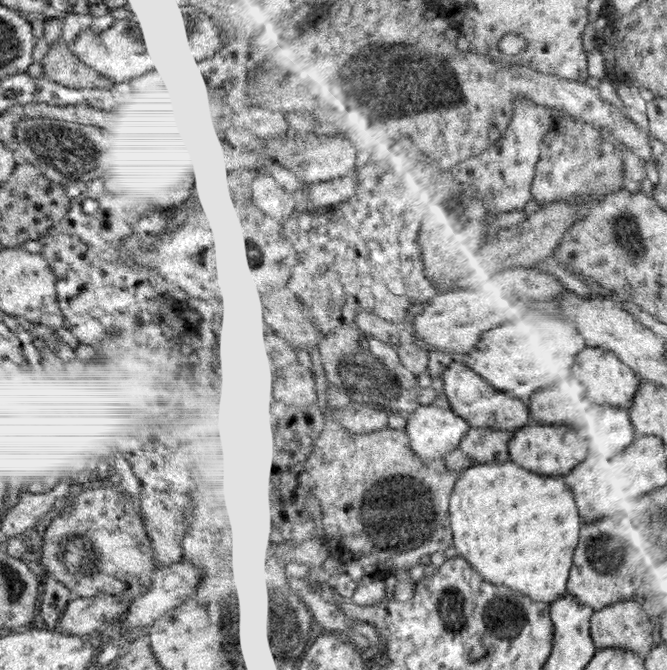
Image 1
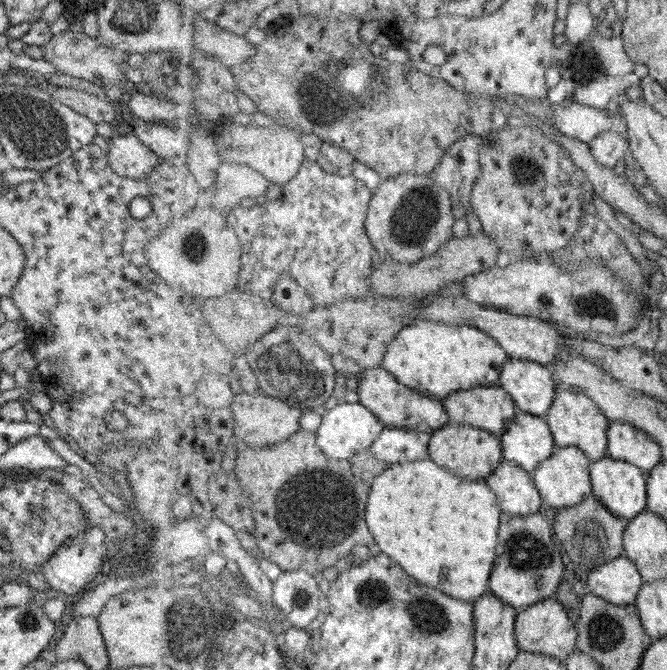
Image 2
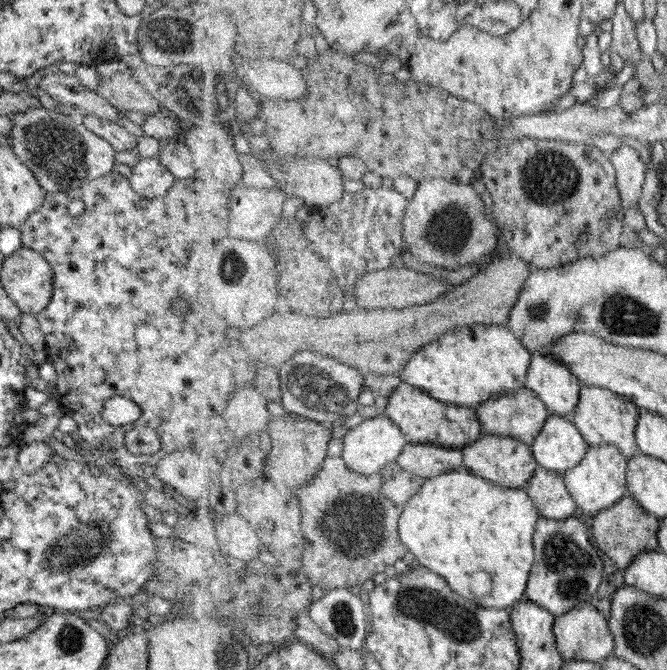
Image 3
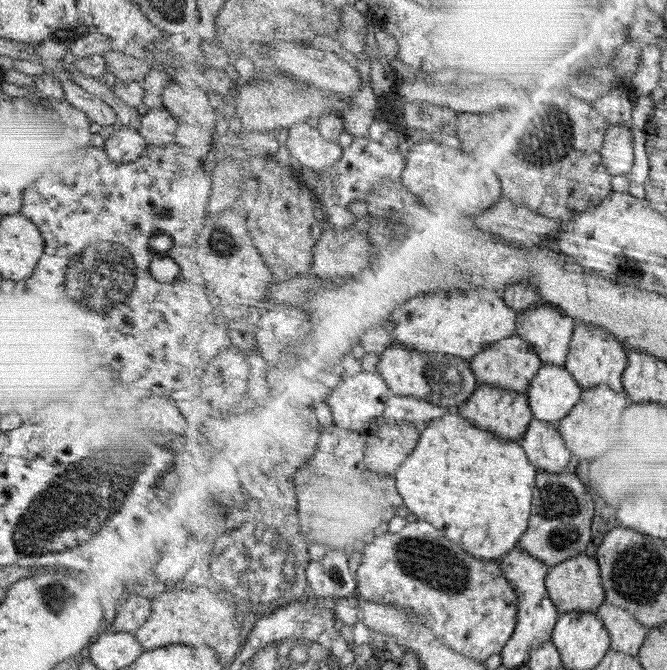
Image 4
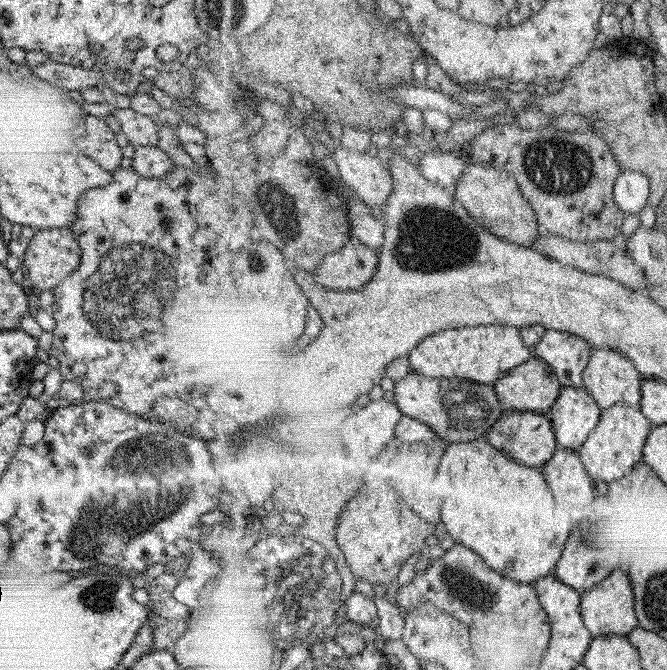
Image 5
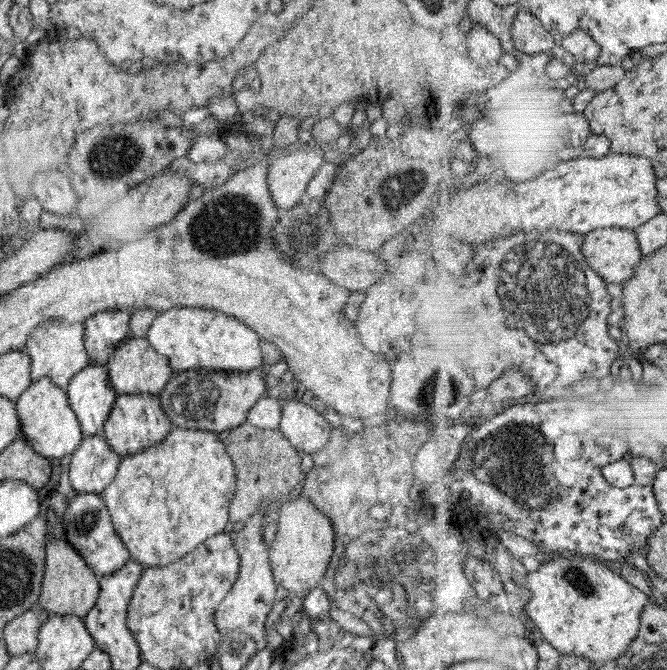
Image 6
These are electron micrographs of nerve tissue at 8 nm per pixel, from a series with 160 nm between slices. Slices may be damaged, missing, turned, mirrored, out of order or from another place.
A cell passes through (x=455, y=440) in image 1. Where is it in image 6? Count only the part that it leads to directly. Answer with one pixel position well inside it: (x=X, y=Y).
(x=303, y=429)

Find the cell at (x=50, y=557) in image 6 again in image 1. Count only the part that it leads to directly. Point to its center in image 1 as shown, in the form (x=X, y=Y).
(x=625, y=625)

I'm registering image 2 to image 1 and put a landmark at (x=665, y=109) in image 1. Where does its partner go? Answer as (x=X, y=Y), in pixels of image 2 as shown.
(x=615, y=127)

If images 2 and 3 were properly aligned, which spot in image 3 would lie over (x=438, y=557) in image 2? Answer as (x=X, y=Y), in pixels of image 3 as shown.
(x=477, y=570)

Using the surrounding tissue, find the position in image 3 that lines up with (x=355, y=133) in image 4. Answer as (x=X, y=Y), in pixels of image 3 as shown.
(x=371, y=168)

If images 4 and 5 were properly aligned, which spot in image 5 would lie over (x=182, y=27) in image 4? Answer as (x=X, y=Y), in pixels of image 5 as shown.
(x=217, y=41)

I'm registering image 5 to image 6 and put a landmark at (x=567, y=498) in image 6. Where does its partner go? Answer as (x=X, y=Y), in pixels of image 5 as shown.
(x=111, y=495)

